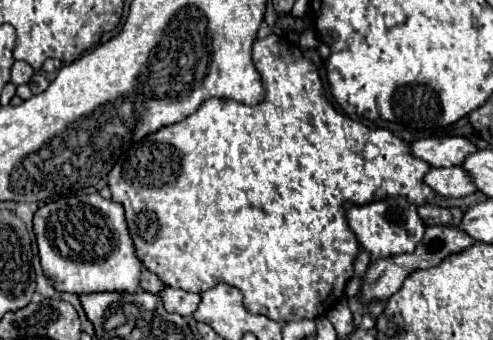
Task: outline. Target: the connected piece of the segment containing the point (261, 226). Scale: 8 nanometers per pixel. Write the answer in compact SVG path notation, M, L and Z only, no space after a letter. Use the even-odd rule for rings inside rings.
M270 34L264 40L254 42L252 60L256 70L262 76L262 86L266 90L266 96L260 104L246 106L236 100L222 100L222 98L204 100L198 106L198 110L188 118L184 118L182 122L164 126L154 134L148 134L146 138L134 142L128 154L122 154L120 160L114 164L114 168L110 170L108 186L112 192L112 200L122 204L126 210L126 222L128 222L130 238L134 242L138 260L144 264L144 268L154 272L164 284L170 284L174 288L182 288L188 292L204 292L206 288L212 288L218 282L226 282L230 286L236 286L242 292L244 306L252 314L262 314L272 318L274 322L284 322L284 324L292 320L304 320L304 318L316 320L316 316L320 318L326 314L326 308L330 310L334 306L334 302L344 294L346 282L352 278L352 262L354 262L354 252L358 252L358 240L348 228L348 222L344 218L344 210L342 210L344 202L366 204L386 196L404 196L412 204L424 204L426 200L434 198L434 192L424 184L424 174L430 170L430 166L426 166L424 160L410 156L408 144L396 138L390 130L368 128L362 122L354 122L346 114L338 112L332 106L332 102L324 96L324 86L320 88L320 76L316 66L308 58L304 58L300 50L296 48L292 50L276 34ZM366 142L372 142L380 150L380 154L374 160L366 160L360 156Z

